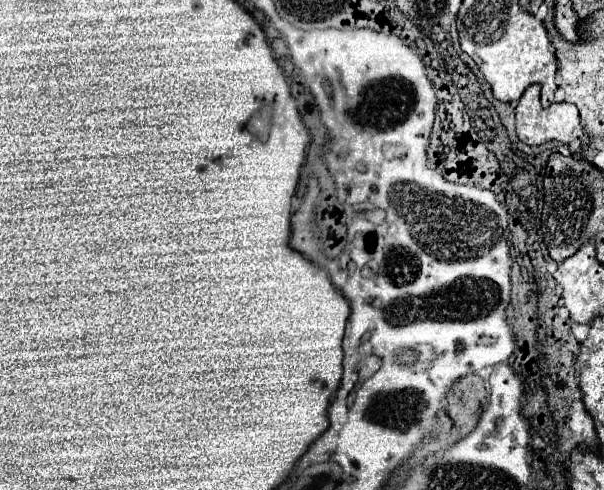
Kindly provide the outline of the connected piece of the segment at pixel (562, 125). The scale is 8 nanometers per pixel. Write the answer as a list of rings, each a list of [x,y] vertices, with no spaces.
[[[532,84],[530,88],[526,88],[522,98],[518,100],[518,106],[516,106],[516,134],[518,134],[520,142],[530,144],[530,146],[538,146],[538,144],[548,142],[548,140],[558,140],[558,142],[570,144],[572,140],[584,140],[586,138],[586,132],[580,124],[578,108],[574,104],[554,102],[548,108],[542,108],[542,104],[540,104],[540,84]]]

